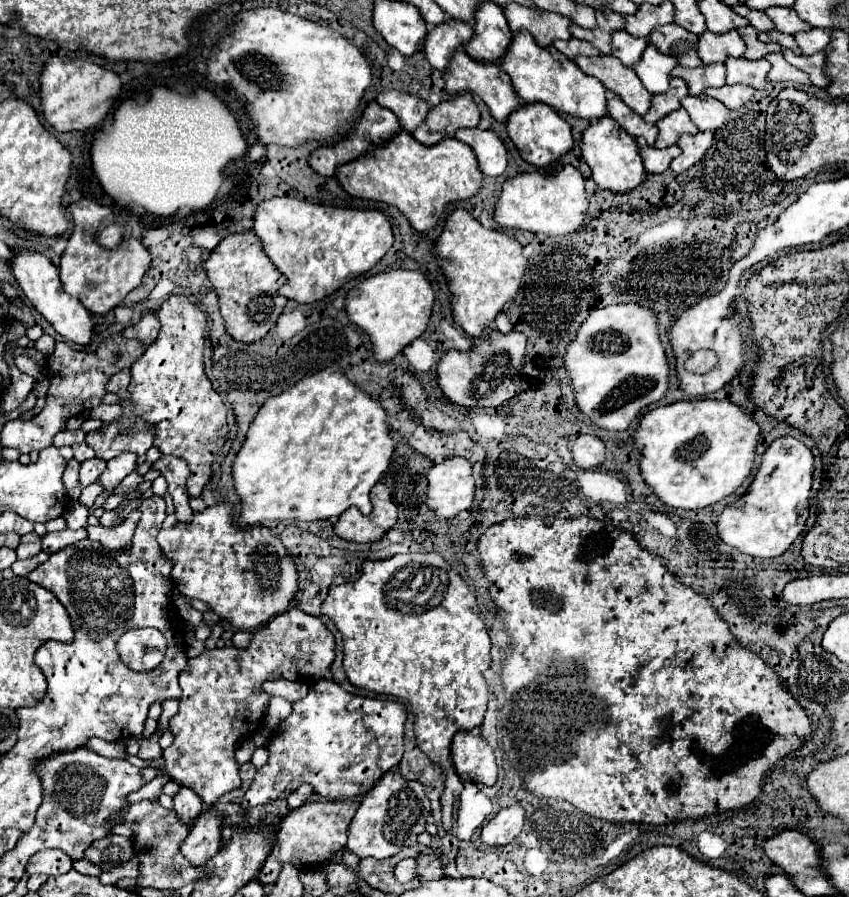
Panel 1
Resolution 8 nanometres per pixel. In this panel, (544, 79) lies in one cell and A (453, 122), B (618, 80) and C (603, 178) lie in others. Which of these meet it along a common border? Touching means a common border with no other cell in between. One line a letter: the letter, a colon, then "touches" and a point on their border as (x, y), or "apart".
A: apart
B: touches (589, 74)
C: touches (599, 117)

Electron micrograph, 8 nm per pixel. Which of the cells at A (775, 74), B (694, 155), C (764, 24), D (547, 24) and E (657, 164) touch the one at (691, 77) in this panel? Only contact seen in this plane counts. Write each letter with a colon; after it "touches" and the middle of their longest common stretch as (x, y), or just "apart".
A: apart
B: apart
C: apart
D: apart
E: apart

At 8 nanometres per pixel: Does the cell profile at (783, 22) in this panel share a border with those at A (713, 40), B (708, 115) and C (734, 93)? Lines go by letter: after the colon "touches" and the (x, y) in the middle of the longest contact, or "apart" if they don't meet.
A: apart
B: apart
C: apart

